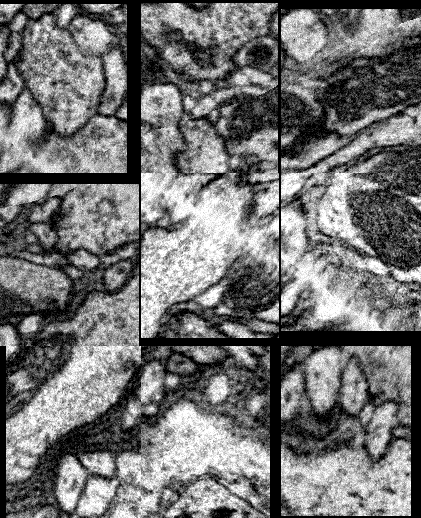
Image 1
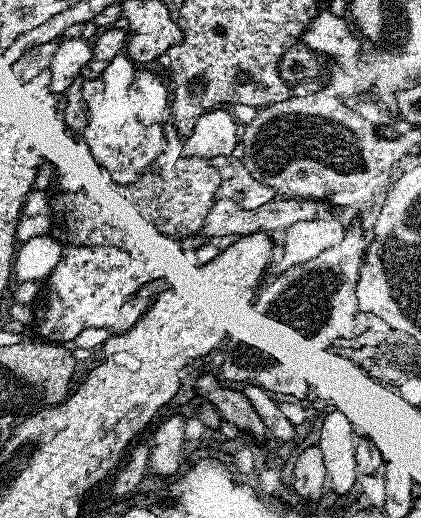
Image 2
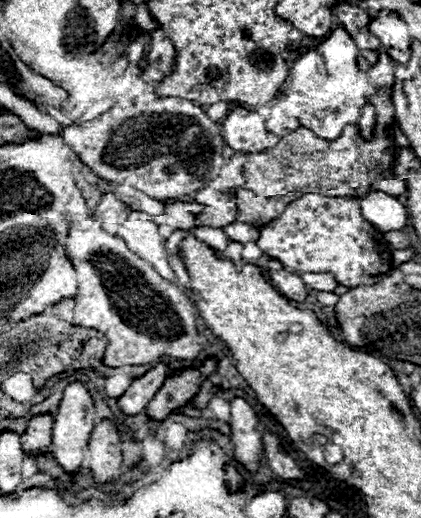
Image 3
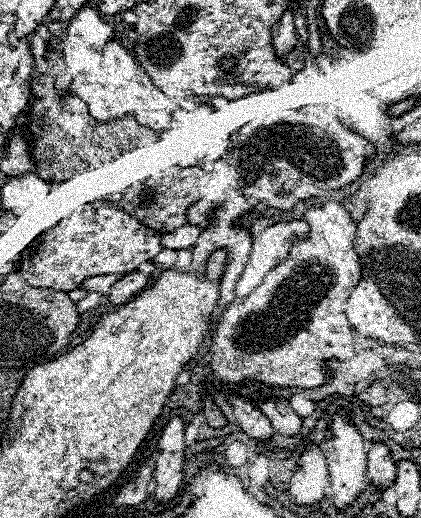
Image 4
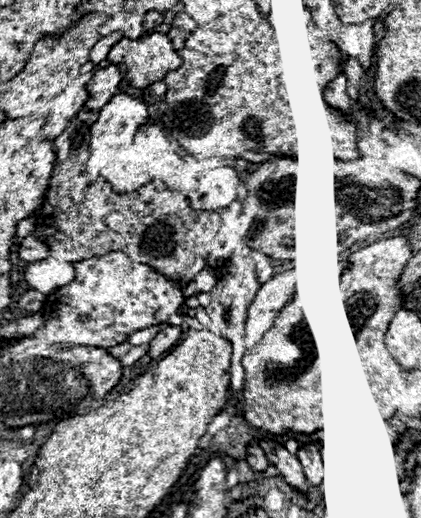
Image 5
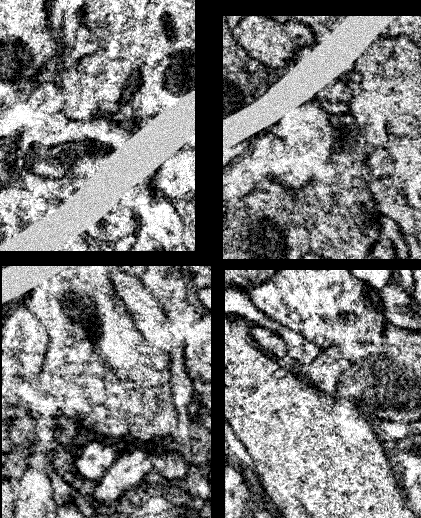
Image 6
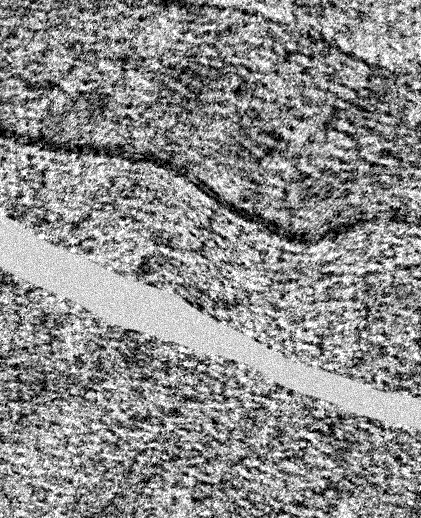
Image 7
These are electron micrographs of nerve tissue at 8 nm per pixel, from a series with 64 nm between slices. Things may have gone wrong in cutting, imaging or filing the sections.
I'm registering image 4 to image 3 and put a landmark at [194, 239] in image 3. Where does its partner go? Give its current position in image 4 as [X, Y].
[221, 243]

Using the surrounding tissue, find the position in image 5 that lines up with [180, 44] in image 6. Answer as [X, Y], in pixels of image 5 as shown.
[203, 93]

